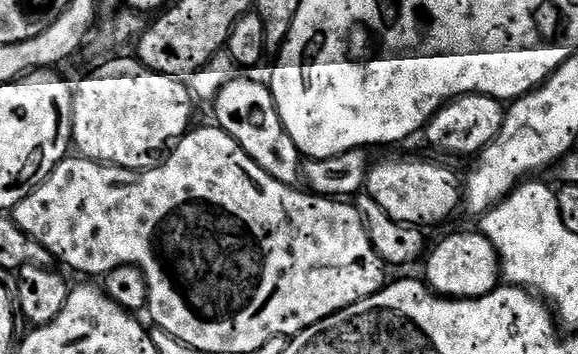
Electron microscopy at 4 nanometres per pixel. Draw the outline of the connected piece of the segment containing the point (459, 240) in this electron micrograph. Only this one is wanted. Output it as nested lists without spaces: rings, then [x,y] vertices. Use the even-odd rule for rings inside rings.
[[[480,230],[473,232],[453,232],[445,236],[428,253],[424,261],[423,279],[436,295],[450,300],[474,300],[480,296],[491,294],[499,286],[501,275],[501,259],[493,243]]]

